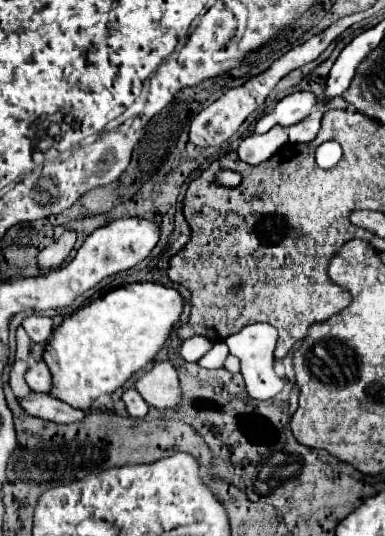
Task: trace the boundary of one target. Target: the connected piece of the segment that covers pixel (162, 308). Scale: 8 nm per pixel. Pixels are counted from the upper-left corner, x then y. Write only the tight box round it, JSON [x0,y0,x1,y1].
[43,283,183,411]

